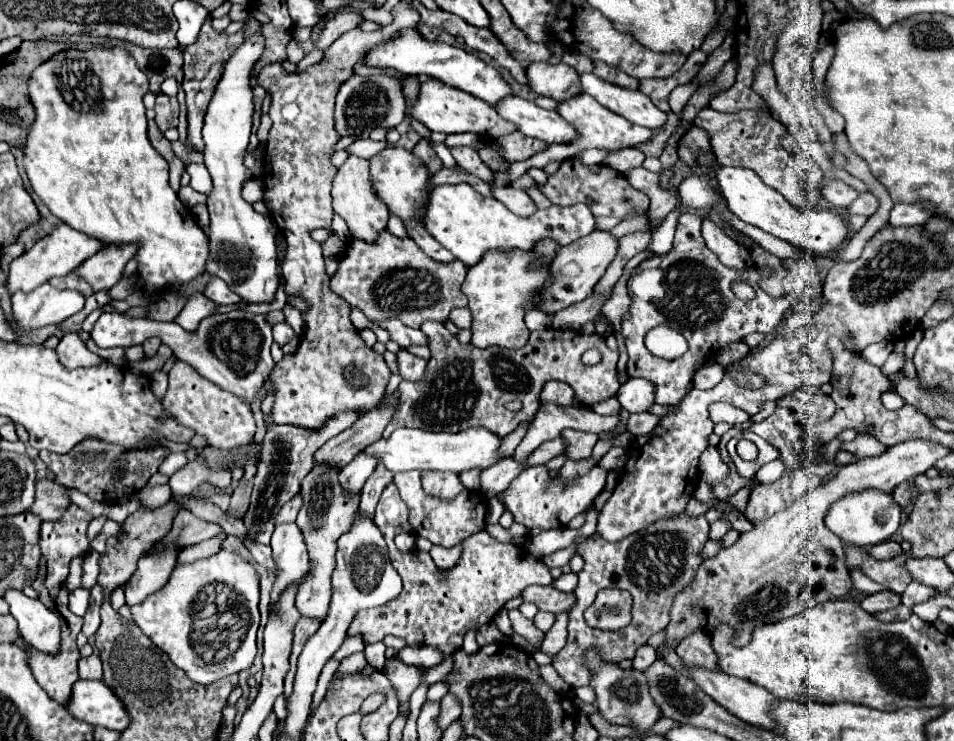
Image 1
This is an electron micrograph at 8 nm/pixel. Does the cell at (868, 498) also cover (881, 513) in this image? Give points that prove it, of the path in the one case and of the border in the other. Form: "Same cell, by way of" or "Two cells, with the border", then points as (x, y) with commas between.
Same cell, by way of (876, 505)

